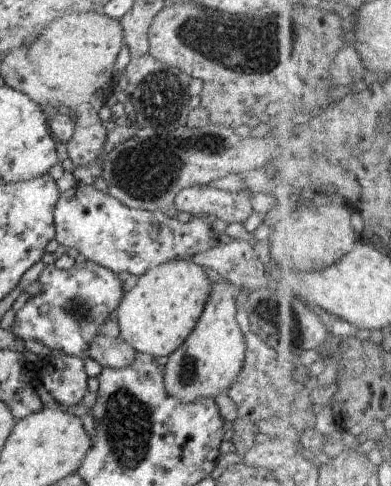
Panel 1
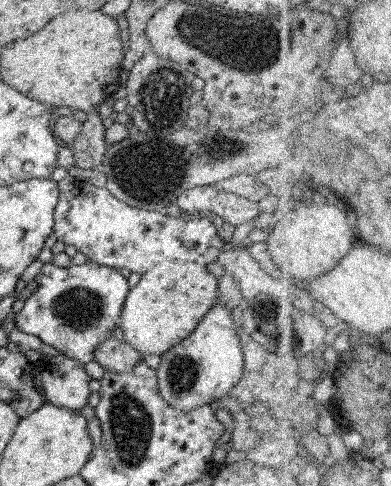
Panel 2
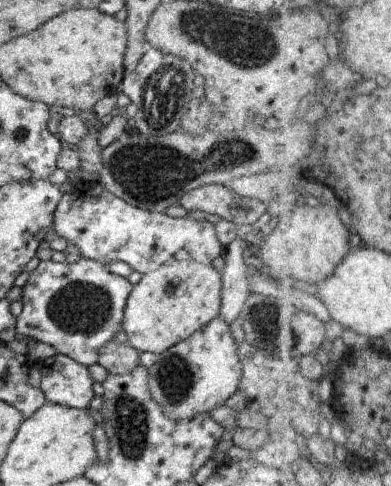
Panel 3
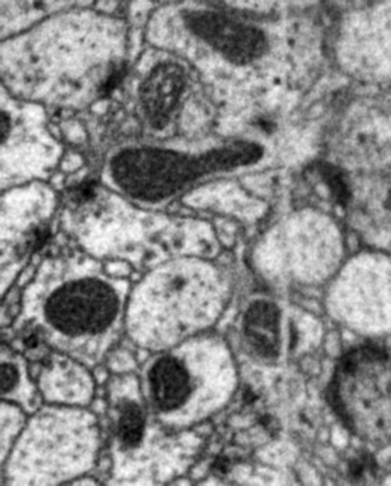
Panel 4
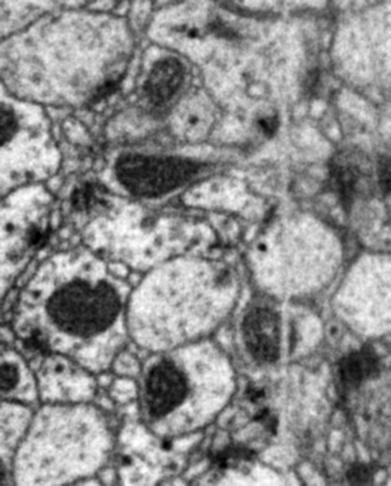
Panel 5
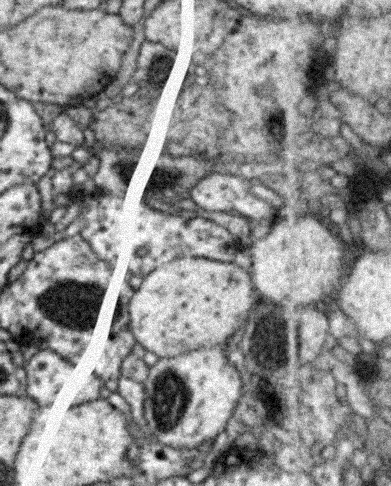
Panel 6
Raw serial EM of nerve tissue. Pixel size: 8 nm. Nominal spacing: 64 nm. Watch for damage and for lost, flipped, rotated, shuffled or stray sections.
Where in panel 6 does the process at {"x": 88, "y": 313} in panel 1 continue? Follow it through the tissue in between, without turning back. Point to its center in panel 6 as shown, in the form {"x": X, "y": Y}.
{"x": 65, "y": 302}

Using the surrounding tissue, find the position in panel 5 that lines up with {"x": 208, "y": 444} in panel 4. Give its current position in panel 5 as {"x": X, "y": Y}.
{"x": 208, "y": 444}

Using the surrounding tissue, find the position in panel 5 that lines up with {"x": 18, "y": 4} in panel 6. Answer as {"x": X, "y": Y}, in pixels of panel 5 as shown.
{"x": 28, "y": 7}

